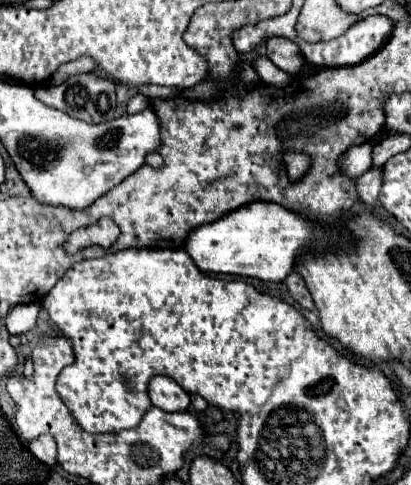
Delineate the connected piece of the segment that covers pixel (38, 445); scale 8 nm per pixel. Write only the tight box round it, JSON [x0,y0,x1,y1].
[30,434,56,466]

